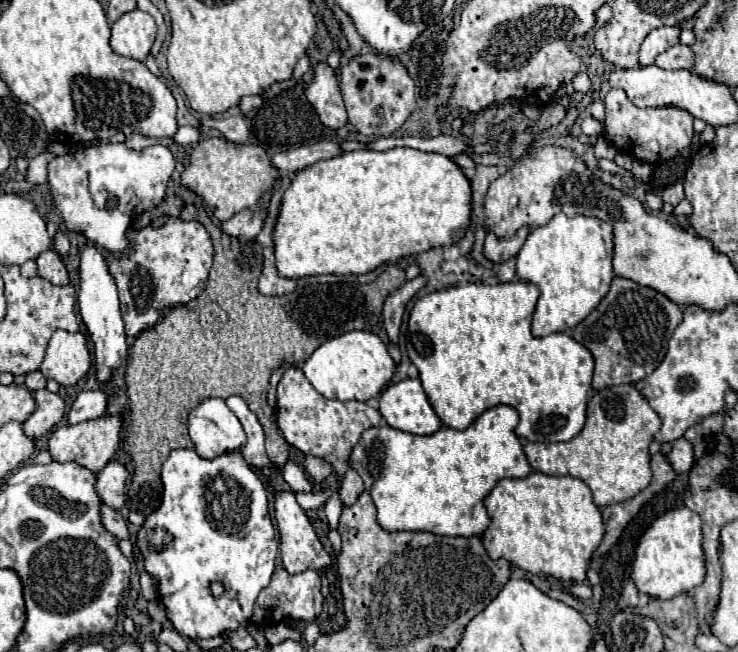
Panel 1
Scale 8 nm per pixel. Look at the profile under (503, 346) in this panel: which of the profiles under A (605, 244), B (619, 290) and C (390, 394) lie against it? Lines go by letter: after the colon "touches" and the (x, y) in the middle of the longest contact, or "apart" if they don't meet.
A: touches (534, 310)
B: touches (589, 352)
C: touches (430, 401)

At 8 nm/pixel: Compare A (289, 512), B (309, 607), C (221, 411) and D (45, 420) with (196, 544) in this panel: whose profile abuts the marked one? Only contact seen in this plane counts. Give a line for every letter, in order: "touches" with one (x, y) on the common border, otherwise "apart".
A: touches (275, 527)
B: touches (266, 586)
C: touches (216, 456)
D: apart

